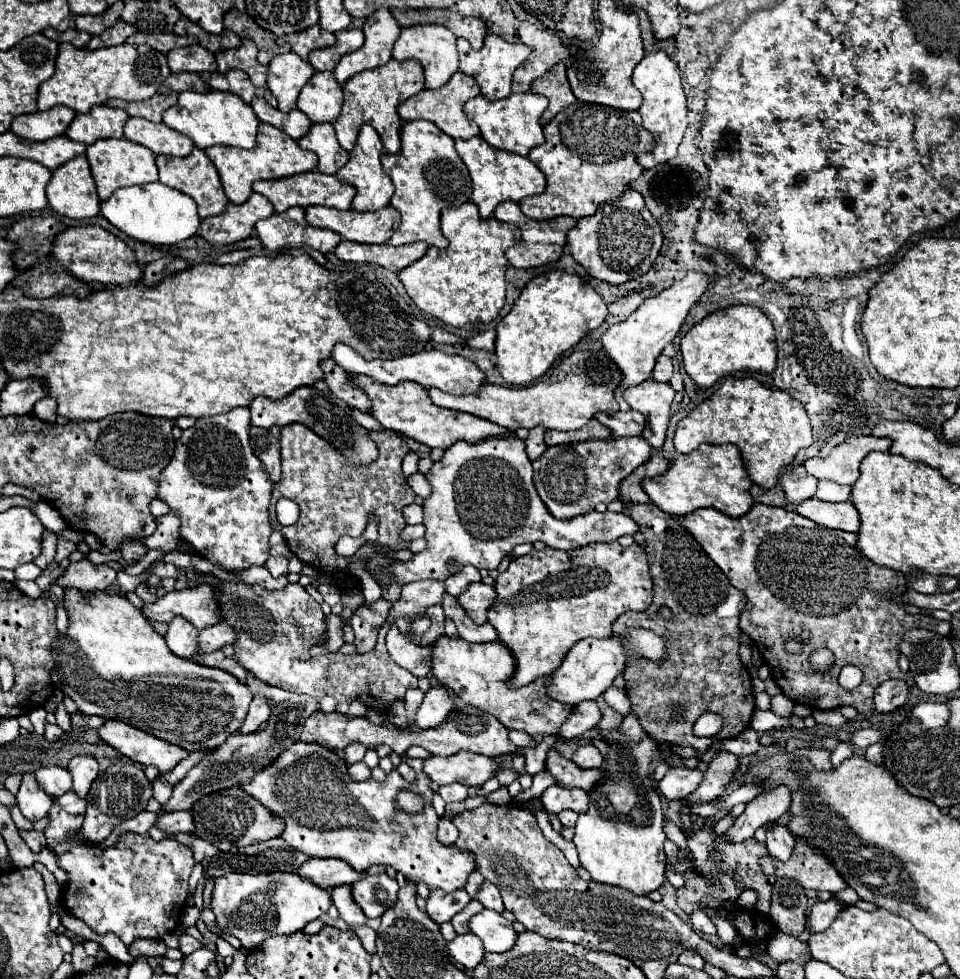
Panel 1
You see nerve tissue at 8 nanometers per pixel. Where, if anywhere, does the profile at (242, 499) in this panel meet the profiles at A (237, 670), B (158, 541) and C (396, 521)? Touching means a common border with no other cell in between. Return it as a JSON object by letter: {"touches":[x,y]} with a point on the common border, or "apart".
{"A":"apart","B":{"touches":[180,520]},"C":{"touches":[267,509]}}

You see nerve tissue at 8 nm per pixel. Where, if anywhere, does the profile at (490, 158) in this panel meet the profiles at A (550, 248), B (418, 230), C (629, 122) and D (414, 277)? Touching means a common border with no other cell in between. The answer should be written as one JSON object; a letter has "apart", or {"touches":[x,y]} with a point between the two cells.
{"A":{"touches":[504,201]},"B":{"touches":[466,168]},"C":{"touches":[542,173]},"D":{"touches":[478,211]}}

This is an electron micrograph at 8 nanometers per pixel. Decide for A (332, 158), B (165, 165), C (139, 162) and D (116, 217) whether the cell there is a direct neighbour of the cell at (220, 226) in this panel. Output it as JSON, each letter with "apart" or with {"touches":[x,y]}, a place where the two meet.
{"A":"apart","B":{"touches":[218,214]},"C":"apart","D":{"touches":[199,226]}}

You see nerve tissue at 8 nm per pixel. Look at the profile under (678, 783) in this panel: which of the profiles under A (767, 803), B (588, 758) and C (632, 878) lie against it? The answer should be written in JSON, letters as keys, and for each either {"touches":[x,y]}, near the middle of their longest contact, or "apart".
{"A":"apart","B":"apart","C":{"touches":[658,790]}}

